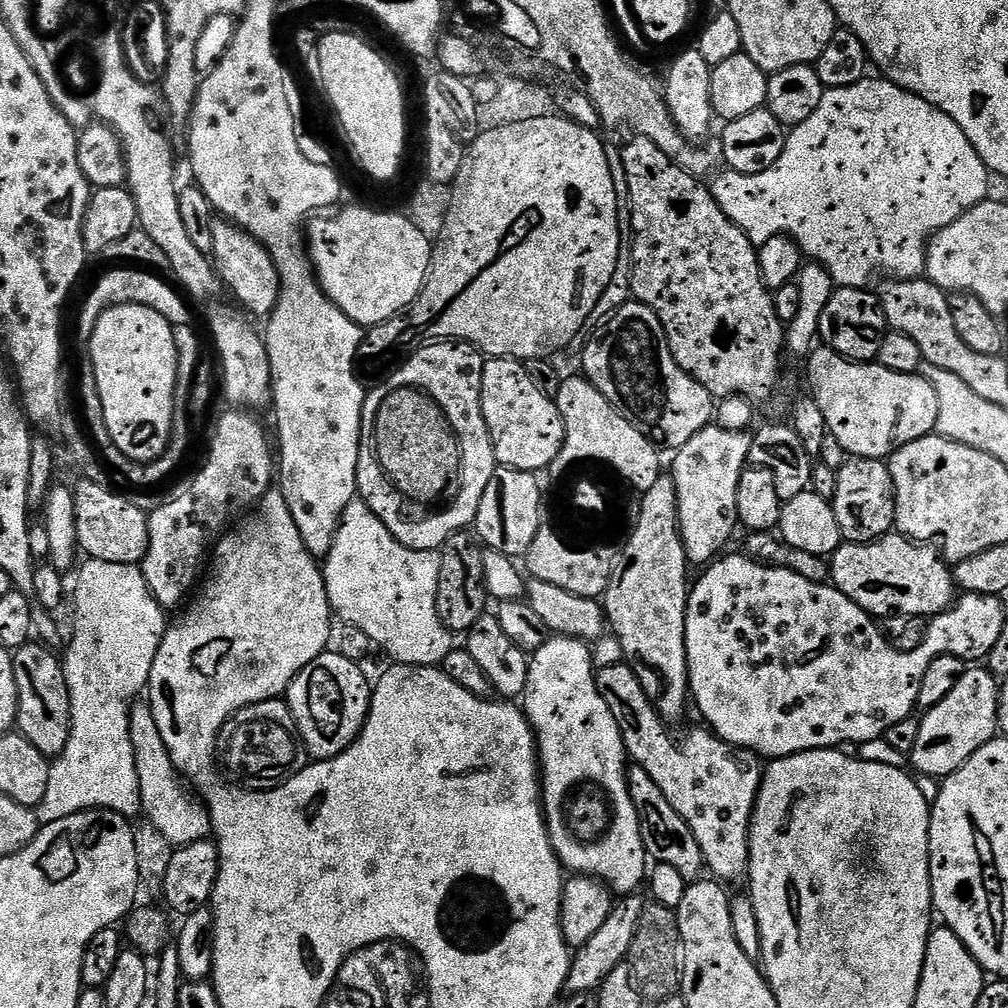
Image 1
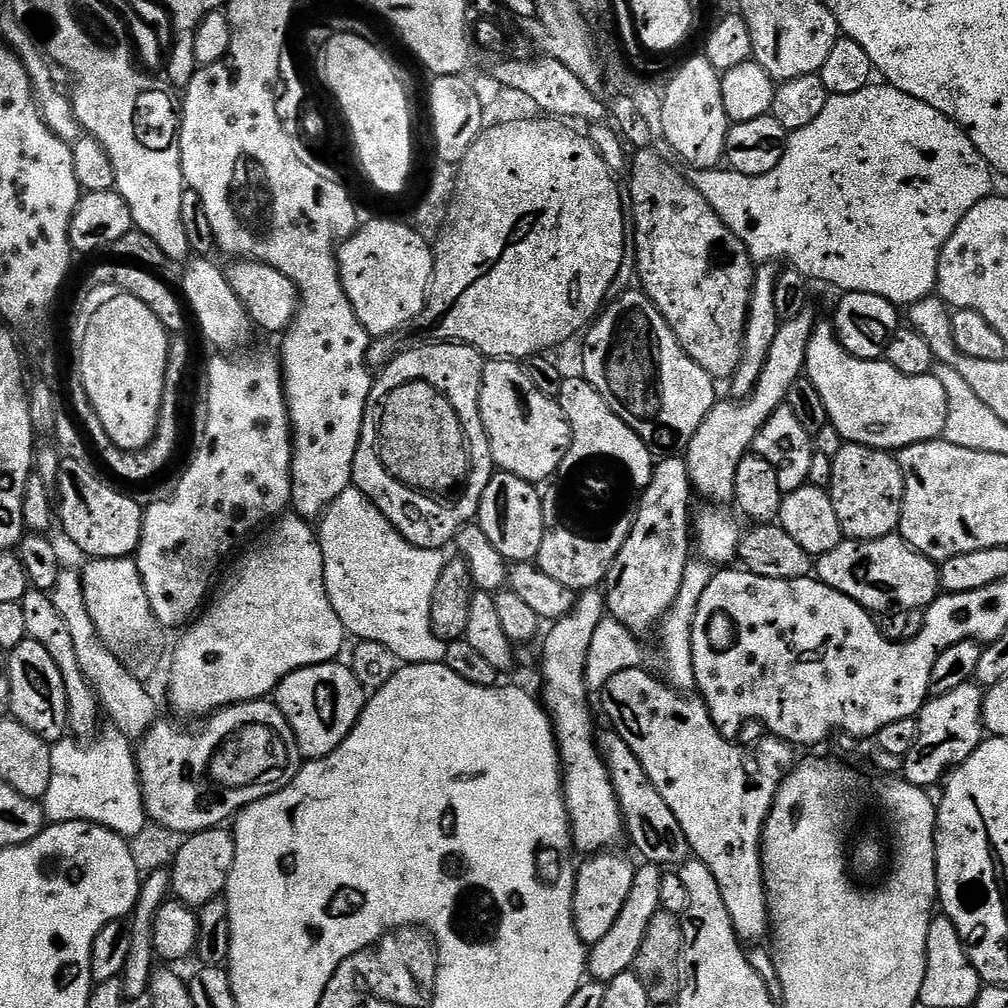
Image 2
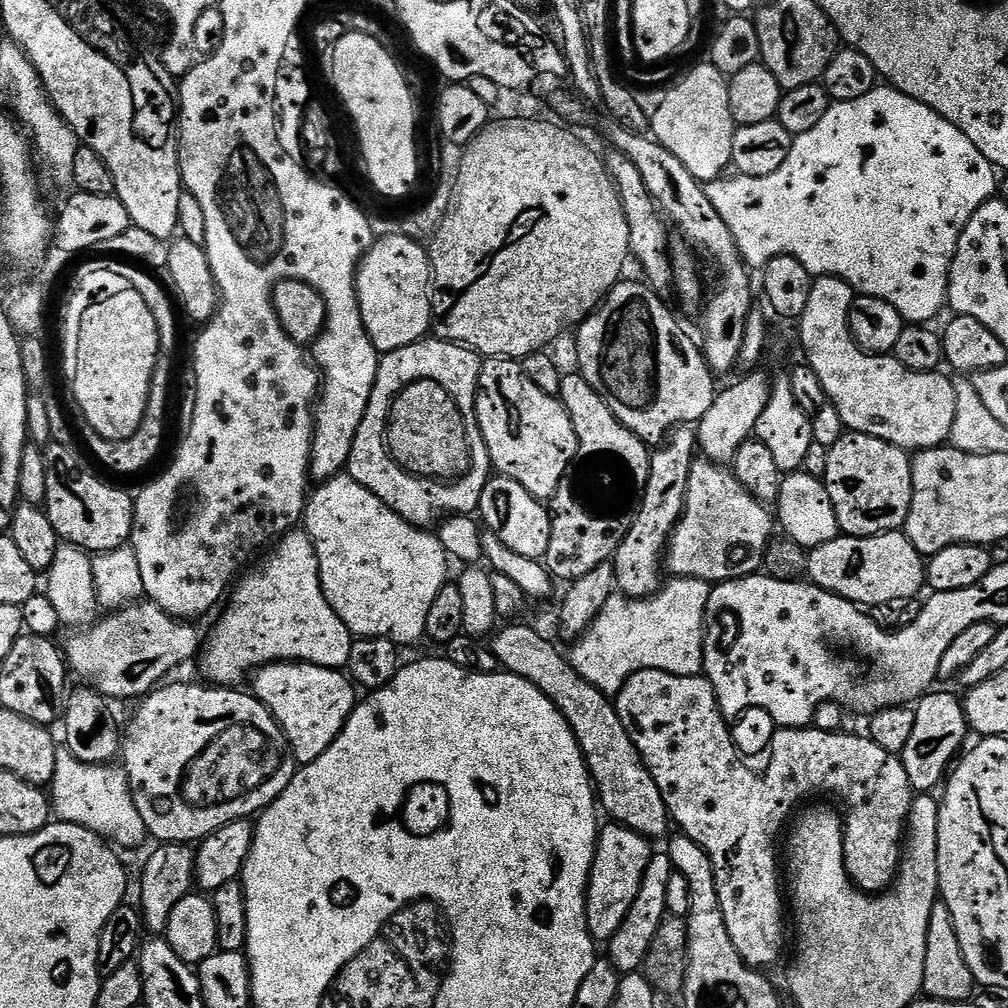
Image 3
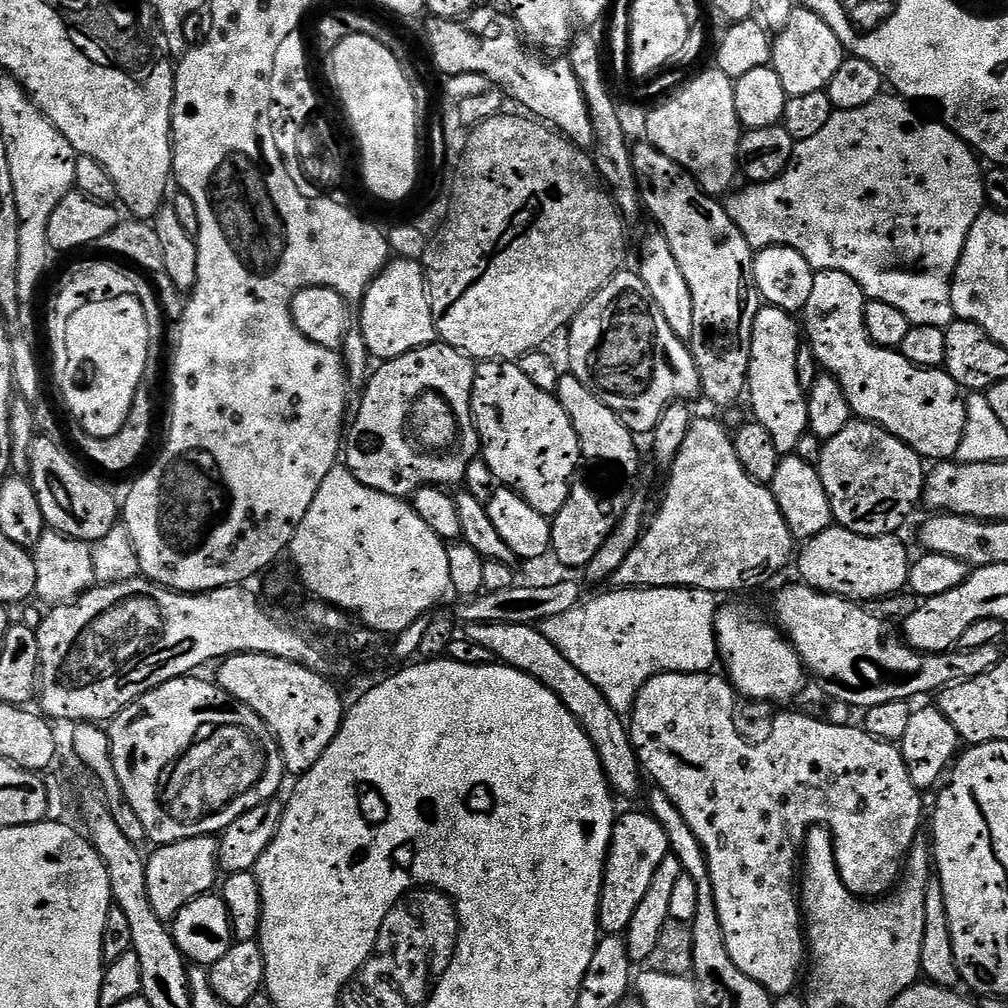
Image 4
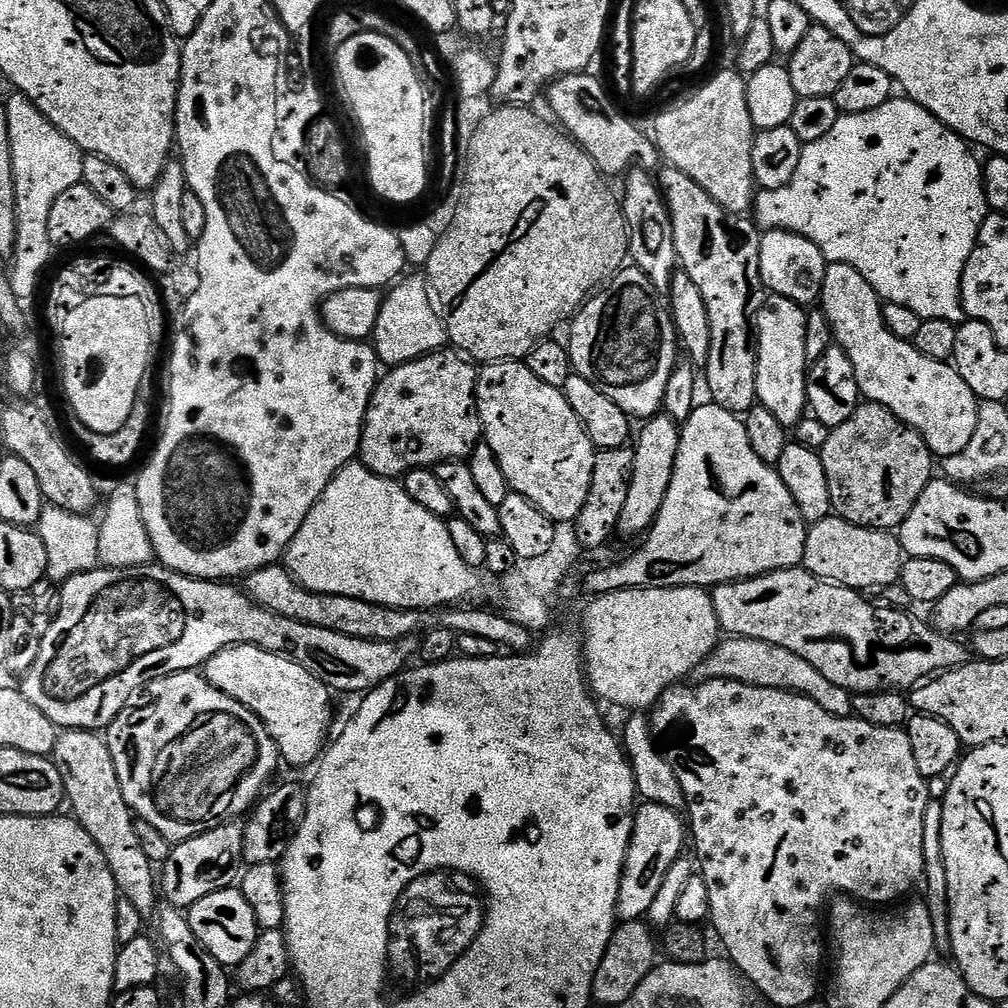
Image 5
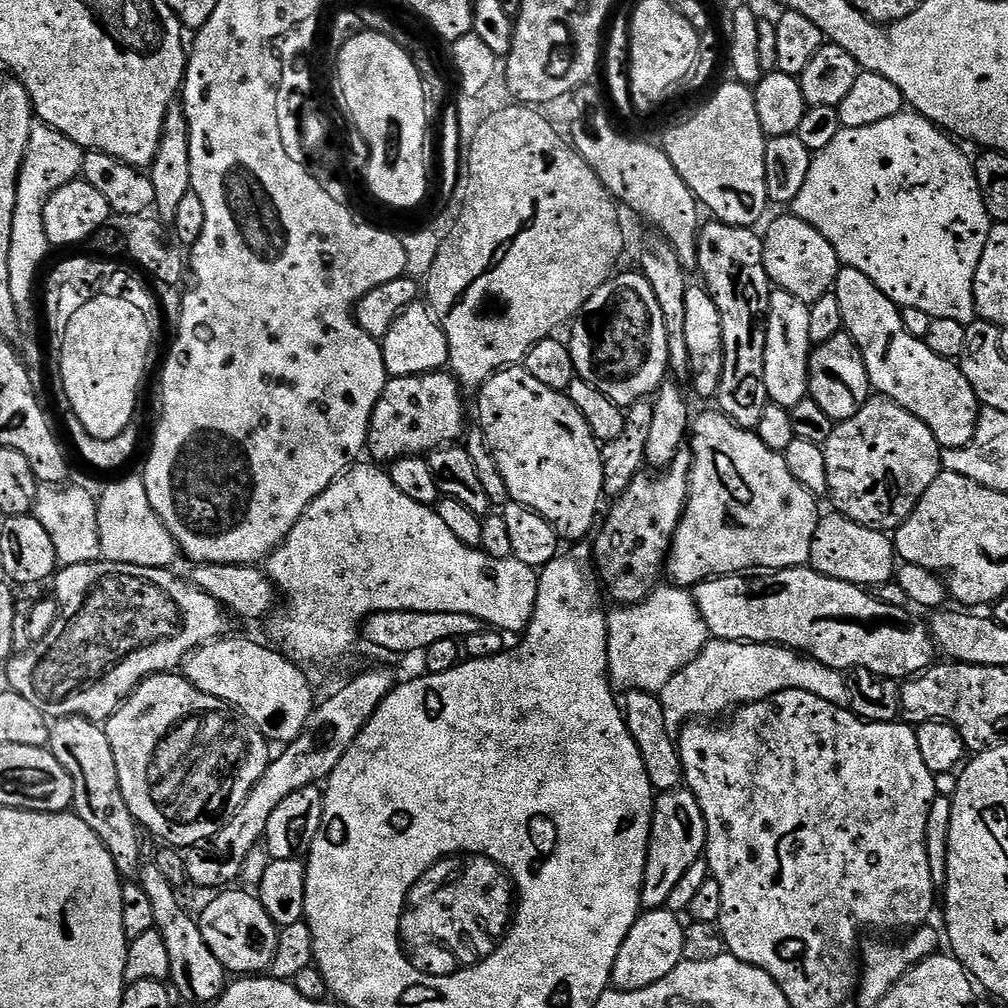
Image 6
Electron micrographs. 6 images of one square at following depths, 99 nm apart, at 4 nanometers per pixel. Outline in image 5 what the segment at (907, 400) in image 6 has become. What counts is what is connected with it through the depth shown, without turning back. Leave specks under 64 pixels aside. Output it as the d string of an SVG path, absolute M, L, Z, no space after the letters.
M828 265L818 304L826 314L826 322L830 322L835 347L841 348L850 362L854 362L854 374L858 378L860 394L867 403L890 410L890 414L897 416L907 428L913 428L924 439L933 457L962 454L962 450L970 446L970 438L974 438L976 433L982 407L974 390L966 386L966 382L951 363L926 358L926 354L919 352L912 341L898 338L889 330L884 321L884 304L880 295L872 289L870 282L866 282L866 278L862 278L862 274L858 274L858 270L854 270L854 266Z

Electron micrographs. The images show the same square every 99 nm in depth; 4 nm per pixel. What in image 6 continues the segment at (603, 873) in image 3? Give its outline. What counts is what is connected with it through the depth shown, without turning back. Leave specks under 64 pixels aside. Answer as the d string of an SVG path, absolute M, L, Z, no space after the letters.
M684 786L661 791L652 806L652 833L640 891L641 905L645 909L665 907L670 890L678 886L678 878L682 878L682 874L686 874L686 870L690 870L690 866L705 855L707 846L706 818L696 795Z

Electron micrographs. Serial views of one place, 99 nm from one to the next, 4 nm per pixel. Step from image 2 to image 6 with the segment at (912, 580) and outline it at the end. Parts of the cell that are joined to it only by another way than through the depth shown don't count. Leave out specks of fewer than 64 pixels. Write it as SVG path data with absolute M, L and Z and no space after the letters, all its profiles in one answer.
M839 514L821 515L812 539L811 567L824 576L861 586L887 584L898 567L894 540L887 531L855 524Z

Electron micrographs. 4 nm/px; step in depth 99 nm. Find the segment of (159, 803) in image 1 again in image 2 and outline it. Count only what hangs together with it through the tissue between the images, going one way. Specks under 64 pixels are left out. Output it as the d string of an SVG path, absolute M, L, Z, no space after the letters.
M61 570L58 574L58 582L54 582L50 595L54 602L54 610L62 614L62 619L70 630L74 651L78 657L78 666L82 666L82 674L86 674L90 686L95 688L103 715L107 719L109 716L112 719L109 721L122 734L126 734L129 740L140 741L158 719L156 700L152 697L151 690L144 685L147 683L121 657L114 655L97 636L90 622L90 614L86 610L86 594L82 590L80 572Z

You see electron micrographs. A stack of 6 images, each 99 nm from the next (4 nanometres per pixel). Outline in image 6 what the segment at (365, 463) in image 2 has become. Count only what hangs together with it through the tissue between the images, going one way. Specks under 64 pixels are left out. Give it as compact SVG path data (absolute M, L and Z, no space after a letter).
M448 370L427 372L417 376L391 377L374 406L372 420L369 422L366 448L369 453L372 451L371 459L376 462L391 462L400 460L403 456L424 456L433 448L459 441L465 431L463 395L465 396L465 393L460 387L460 381Z

